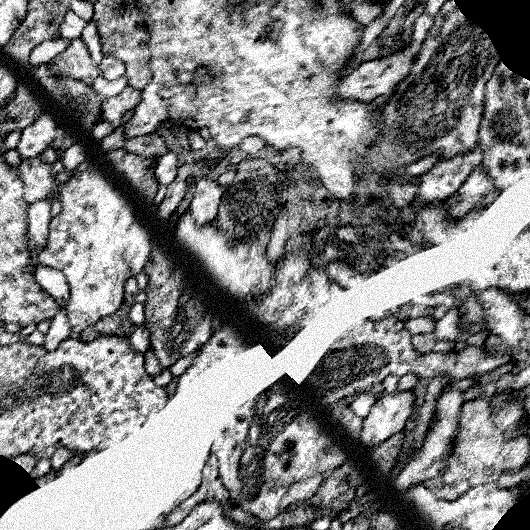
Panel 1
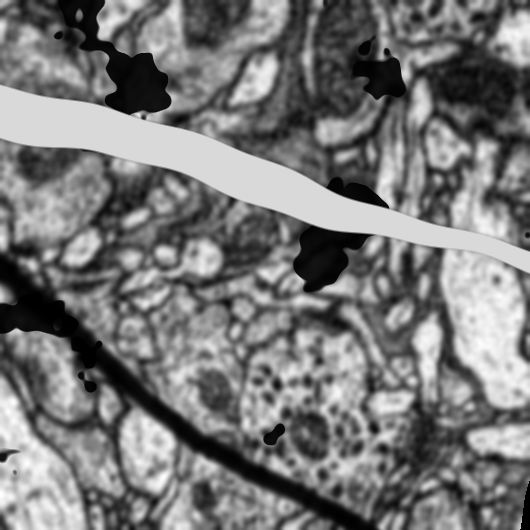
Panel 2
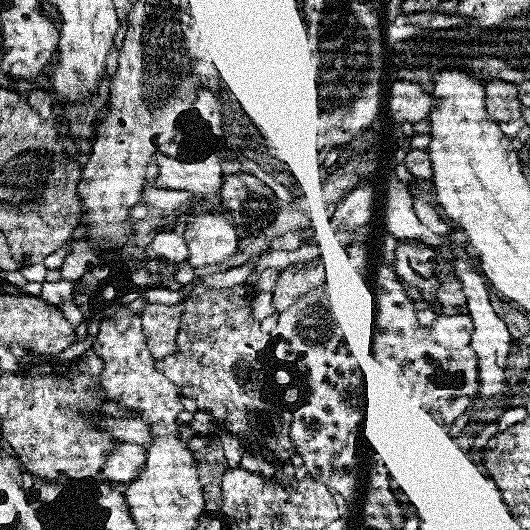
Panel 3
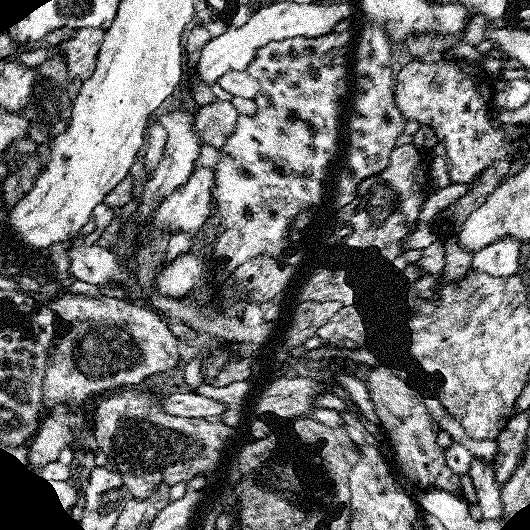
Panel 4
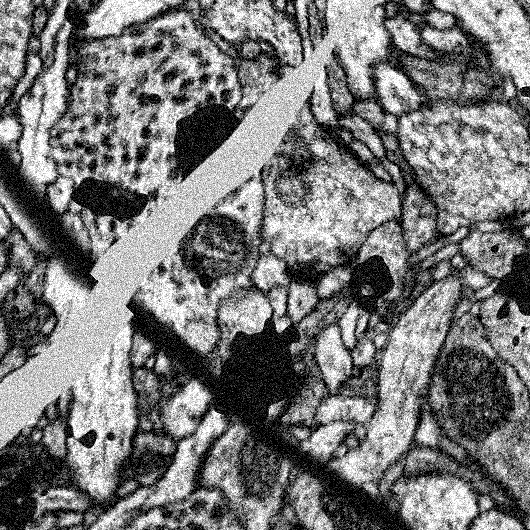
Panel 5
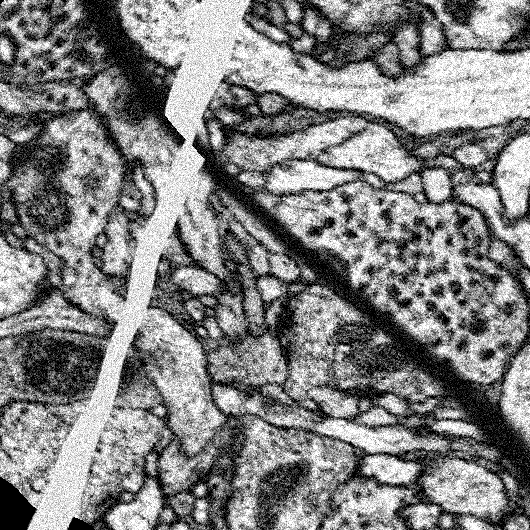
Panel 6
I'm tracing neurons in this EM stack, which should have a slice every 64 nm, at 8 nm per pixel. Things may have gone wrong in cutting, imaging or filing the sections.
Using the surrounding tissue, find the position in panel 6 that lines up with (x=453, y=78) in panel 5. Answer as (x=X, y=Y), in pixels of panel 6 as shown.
(x=359, y=523)

